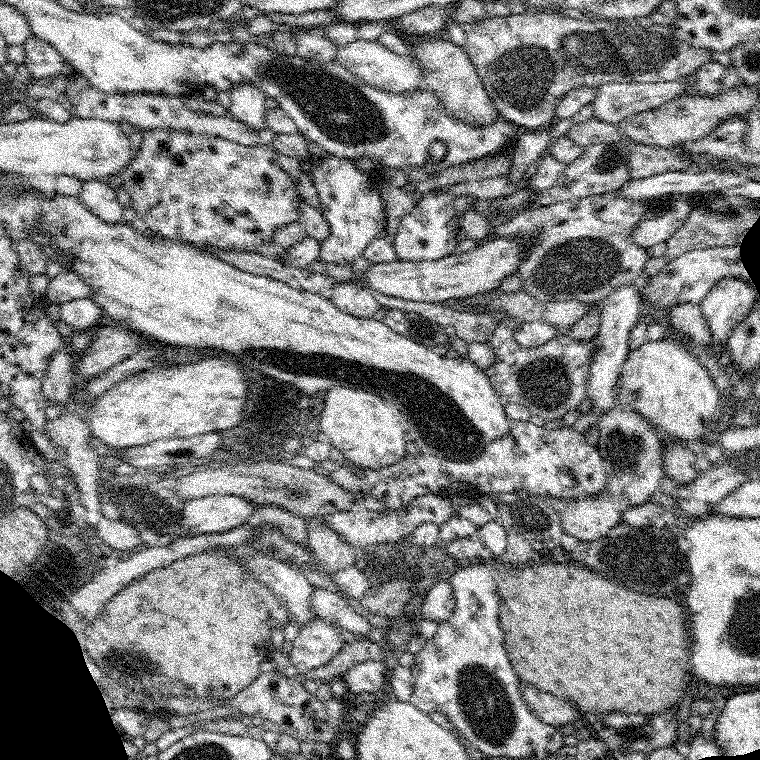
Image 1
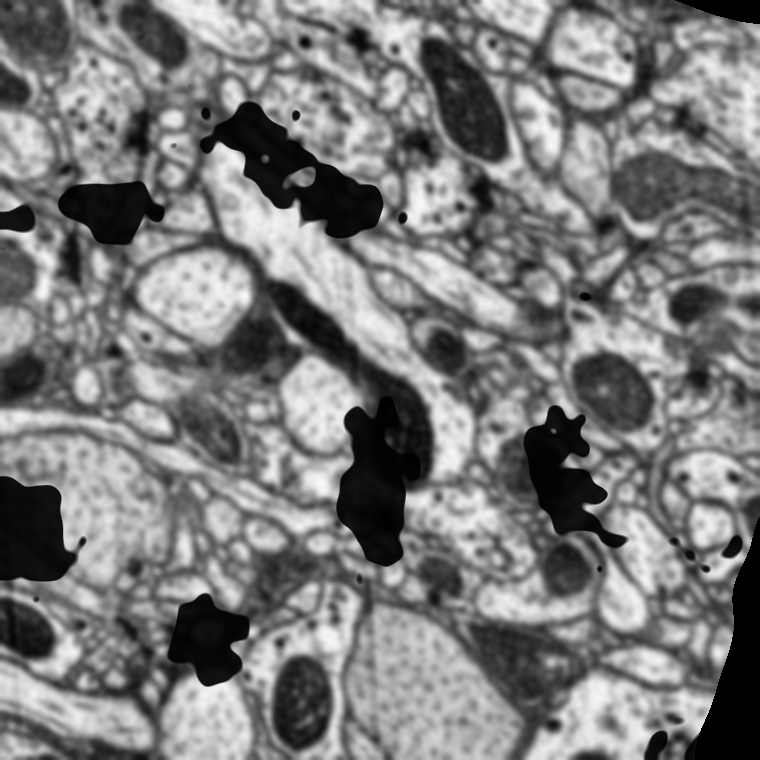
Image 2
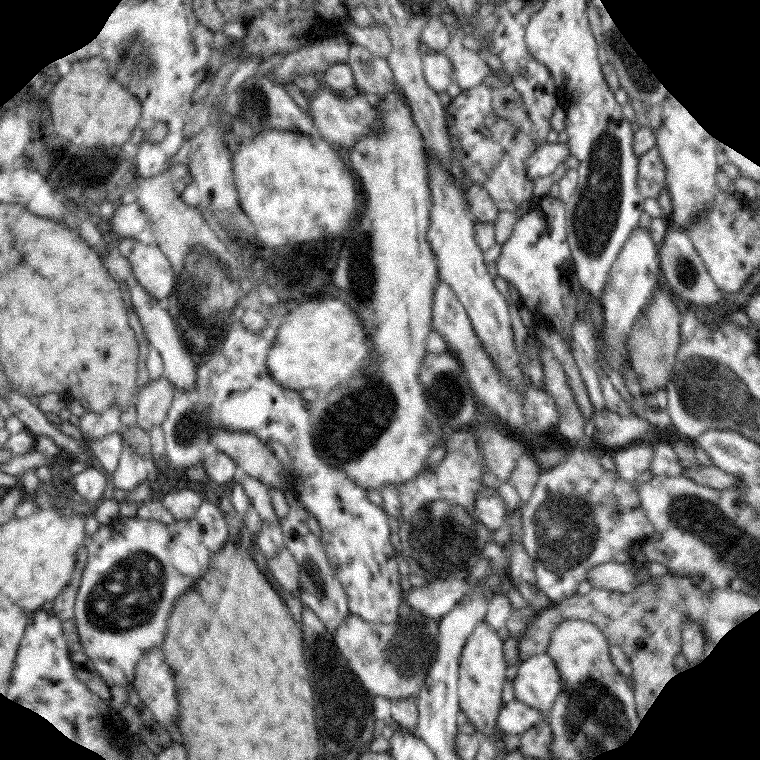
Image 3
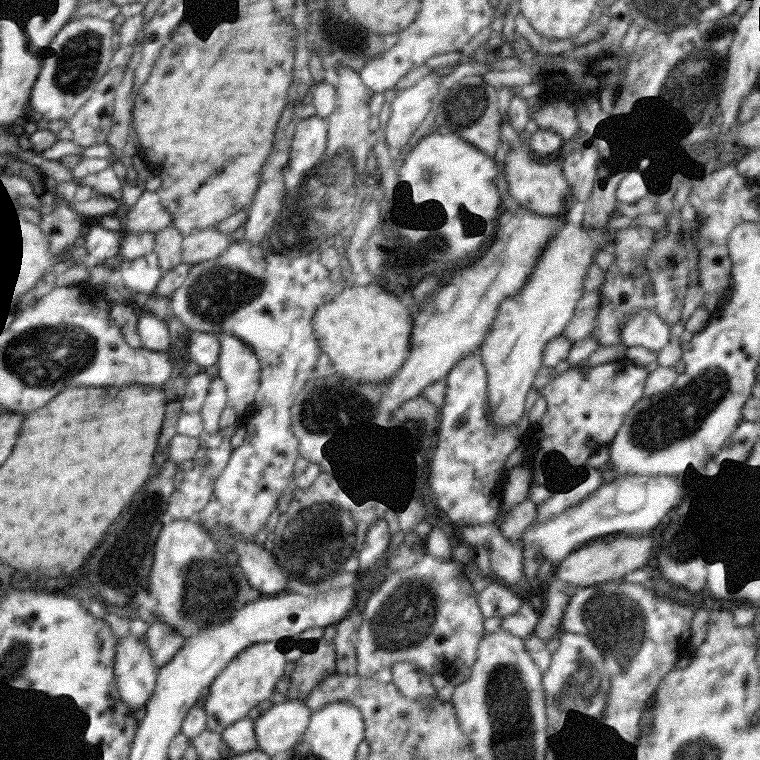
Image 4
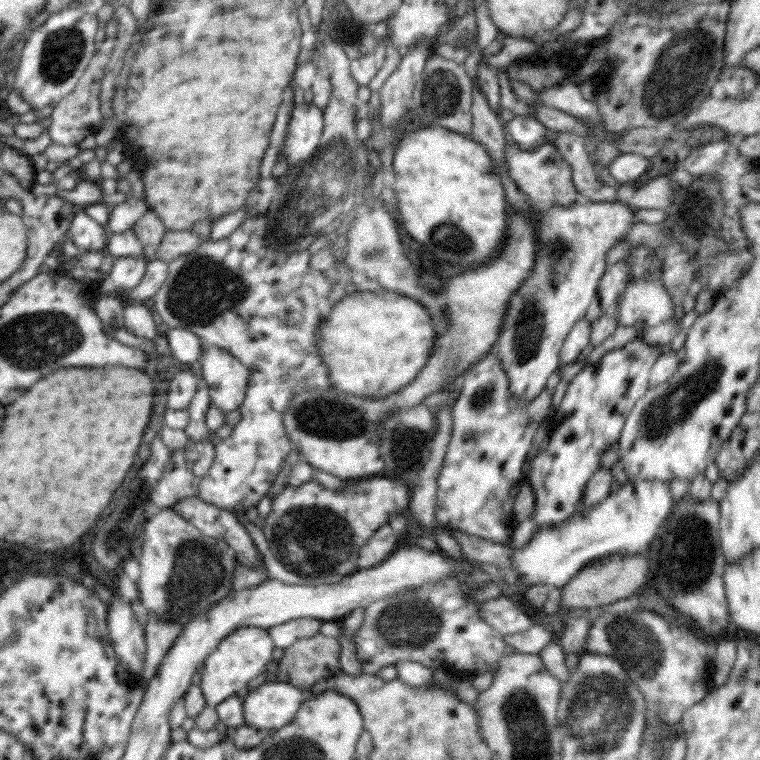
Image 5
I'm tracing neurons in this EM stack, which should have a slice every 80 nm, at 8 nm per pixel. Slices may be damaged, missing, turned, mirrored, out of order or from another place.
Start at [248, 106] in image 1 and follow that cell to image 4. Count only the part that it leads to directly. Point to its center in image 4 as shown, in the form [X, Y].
[645, 329]

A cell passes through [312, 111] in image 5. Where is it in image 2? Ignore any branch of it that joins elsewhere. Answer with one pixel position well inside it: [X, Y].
[149, 419]

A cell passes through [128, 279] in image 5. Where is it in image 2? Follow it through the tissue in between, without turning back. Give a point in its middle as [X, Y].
[230, 593]

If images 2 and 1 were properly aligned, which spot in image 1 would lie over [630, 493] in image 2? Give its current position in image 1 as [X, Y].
[640, 336]

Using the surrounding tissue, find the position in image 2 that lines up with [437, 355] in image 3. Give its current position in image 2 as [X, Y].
[414, 332]

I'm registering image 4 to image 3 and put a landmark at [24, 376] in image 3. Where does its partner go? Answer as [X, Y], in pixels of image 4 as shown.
[144, 125]

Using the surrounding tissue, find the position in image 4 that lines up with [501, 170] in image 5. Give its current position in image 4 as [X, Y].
[507, 183]

